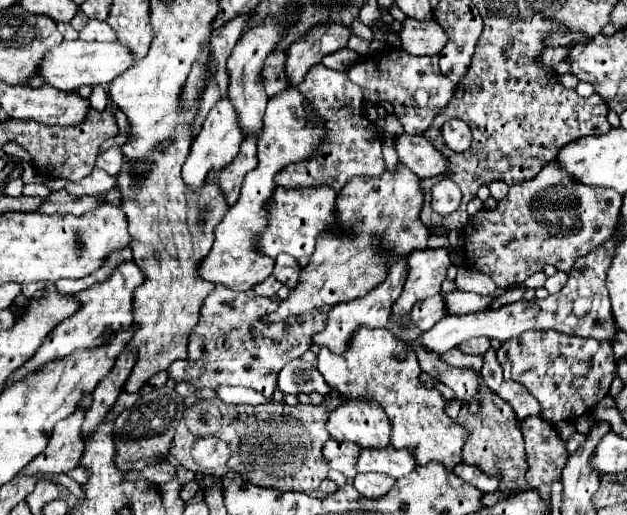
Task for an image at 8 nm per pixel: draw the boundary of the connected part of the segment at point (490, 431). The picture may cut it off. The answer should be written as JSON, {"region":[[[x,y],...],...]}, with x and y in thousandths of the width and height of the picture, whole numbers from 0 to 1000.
{"region":[[[764,755],[761,767],[764,767],[761,779],[767,786],[761,806],[745,798],[748,790],[732,775],[716,779],[710,794],[748,841],[738,864],[738,895],[748,903],[764,903],[777,918],[802,918],[802,942],[796,946],[796,953],[828,950],[837,942],[834,918],[841,915],[841,895],[837,895],[837,872],[834,872],[834,845],[825,833],[821,802],[815,786],[809,786],[809,779],[802,779],[796,767],[783,763],[783,755]]]}

